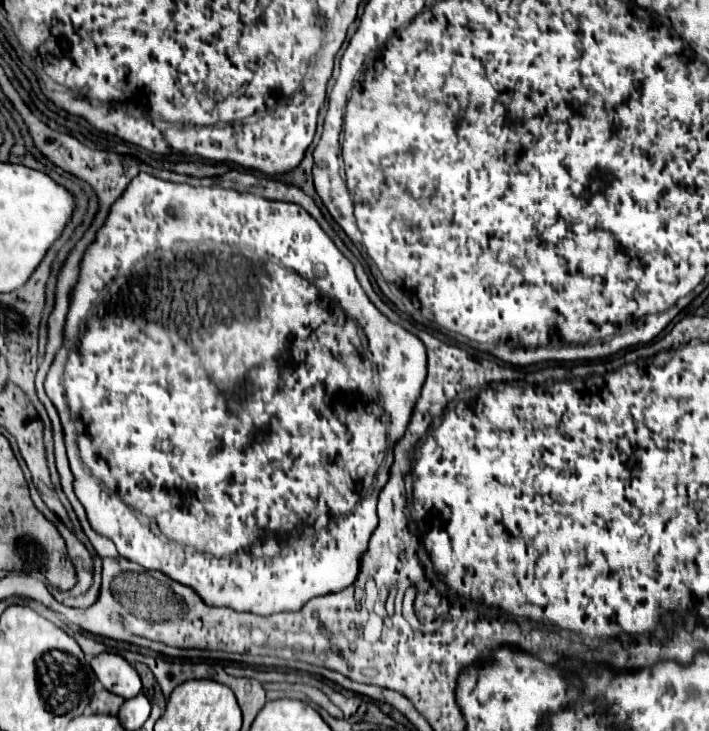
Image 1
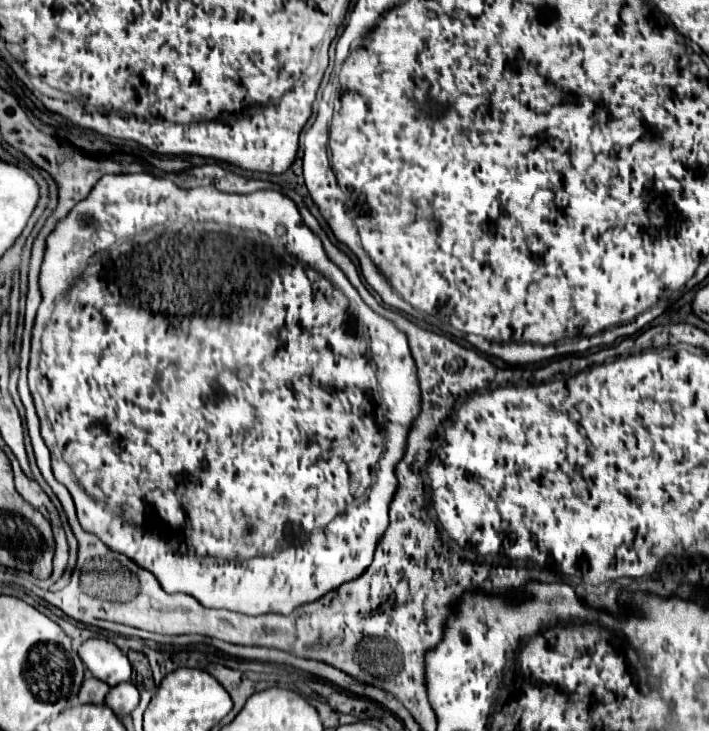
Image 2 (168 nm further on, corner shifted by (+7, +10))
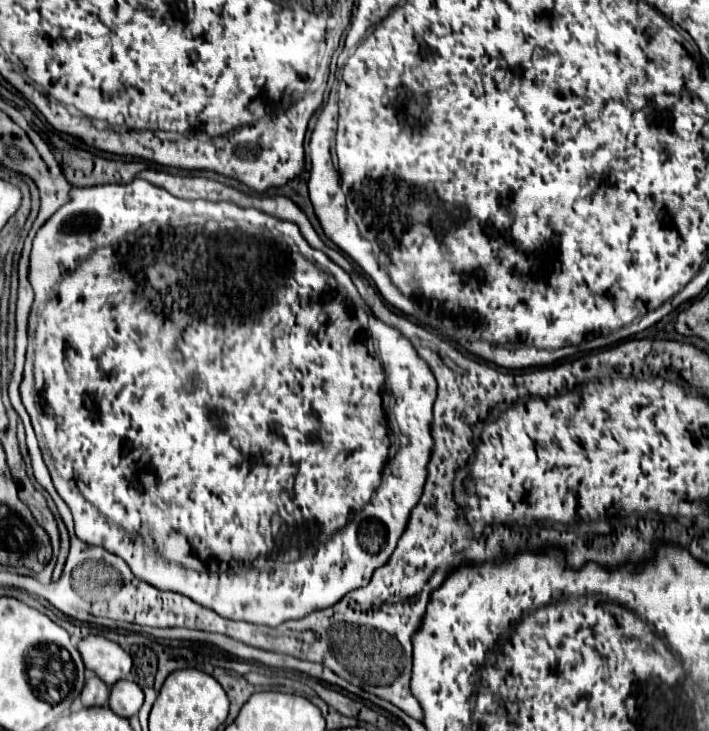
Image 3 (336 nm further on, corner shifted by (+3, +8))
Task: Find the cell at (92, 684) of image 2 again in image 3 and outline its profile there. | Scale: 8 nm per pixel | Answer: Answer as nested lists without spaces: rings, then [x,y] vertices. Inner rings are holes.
[[[97,676],[89,678],[81,692],[83,706],[107,706],[109,704],[109,686]]]

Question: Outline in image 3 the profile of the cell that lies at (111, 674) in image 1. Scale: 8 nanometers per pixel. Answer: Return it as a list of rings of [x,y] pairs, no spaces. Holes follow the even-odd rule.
[[[89,634],[79,642],[79,652],[85,668],[93,670],[107,686],[113,686],[113,682],[131,674],[131,656],[117,642],[111,642],[105,636]]]

